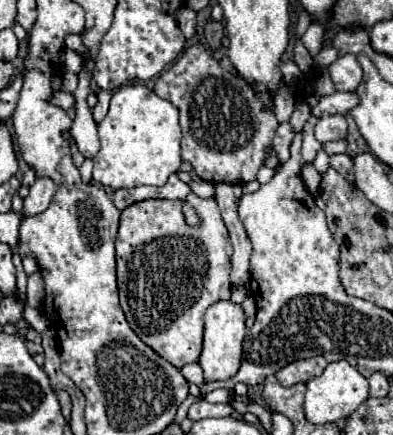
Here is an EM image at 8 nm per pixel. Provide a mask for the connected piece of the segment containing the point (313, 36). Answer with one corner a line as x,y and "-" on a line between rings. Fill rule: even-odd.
312,23
312,25
308,27
308,31
300,37
302,45
308,49
308,53
310,53
312,57
316,57
316,55
320,53
320,49
322,49
322,33
324,33
322,25
320,25
320,23

